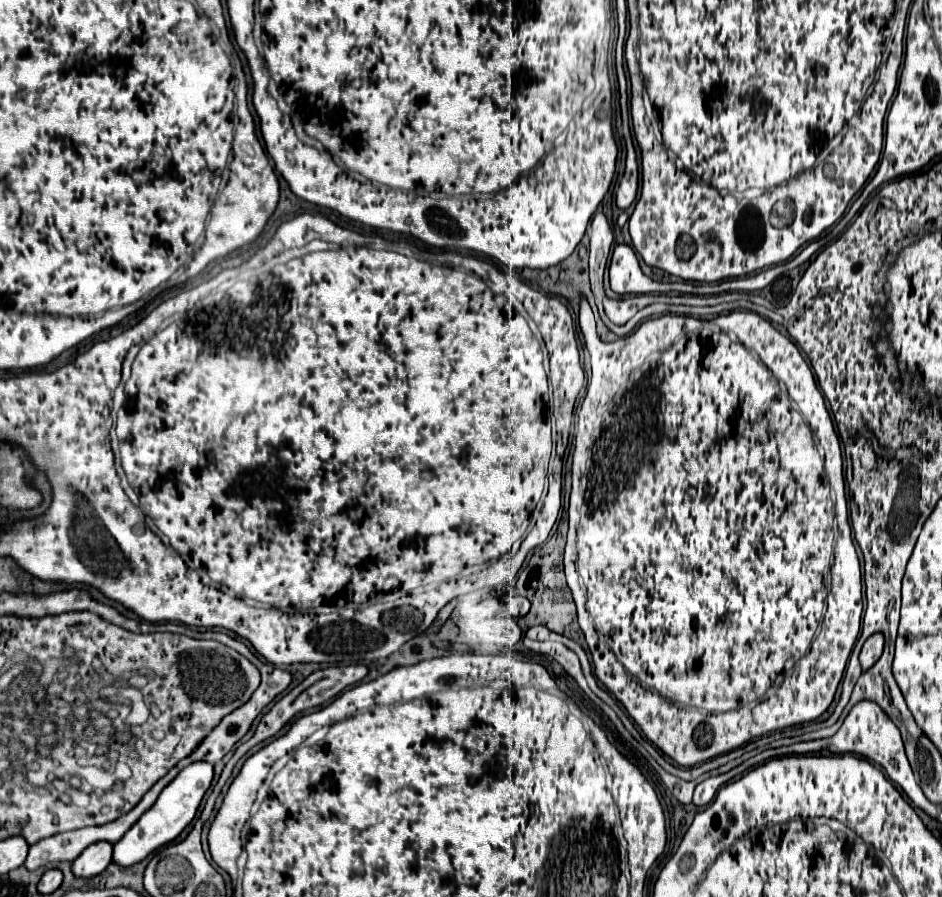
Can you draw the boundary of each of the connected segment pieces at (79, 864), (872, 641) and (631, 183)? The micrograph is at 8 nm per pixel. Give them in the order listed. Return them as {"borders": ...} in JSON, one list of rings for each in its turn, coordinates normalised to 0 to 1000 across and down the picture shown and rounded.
{"borders":[[[[106,936],[104,941],[98,941],[96,945],[91,945],[76,961],[79,974],[87,977],[87,979],[98,979],[98,977],[106,974],[119,961],[119,945],[121,945],[121,941],[113,941],[113,936]]],[[[926,707],[917,720],[915,720],[915,727],[913,727],[913,740],[915,740],[915,747],[919,749],[936,729],[936,722],[938,722],[938,709],[936,707]]],[[[667,161],[667,176],[665,176],[665,187],[662,187],[662,196],[656,203],[654,210],[654,227],[656,232],[667,232],[673,221],[675,221],[675,212],[677,212],[677,178],[675,178],[675,167],[671,161]]]]}

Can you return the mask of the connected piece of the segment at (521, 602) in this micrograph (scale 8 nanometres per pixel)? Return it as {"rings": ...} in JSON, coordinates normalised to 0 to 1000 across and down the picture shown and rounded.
{"rings":[[[535,662],[531,669],[533,669],[537,682],[544,689],[557,687],[564,677],[563,670],[554,664],[541,664],[541,662]]]}

